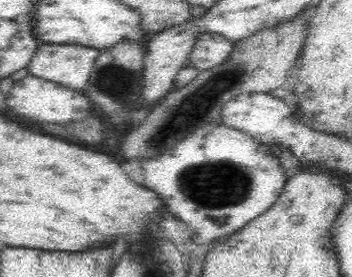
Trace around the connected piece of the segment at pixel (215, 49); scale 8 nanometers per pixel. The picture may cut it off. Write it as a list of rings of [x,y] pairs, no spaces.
[[[213,33],[200,35],[197,43],[193,44],[186,65],[194,67],[199,72],[215,69],[215,66],[223,64],[231,56],[233,44]]]

